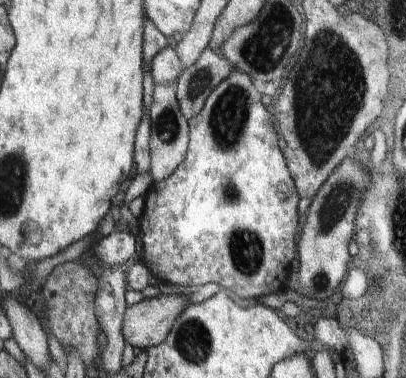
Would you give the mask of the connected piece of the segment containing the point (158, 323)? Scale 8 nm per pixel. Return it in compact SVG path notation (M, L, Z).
M182 294L159 295L128 307L124 321L126 341L142 351L165 342L178 314L187 306L187 299Z

